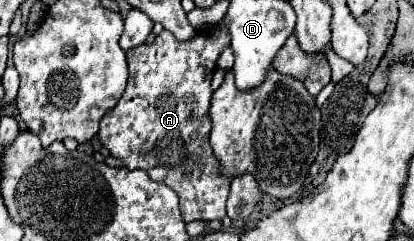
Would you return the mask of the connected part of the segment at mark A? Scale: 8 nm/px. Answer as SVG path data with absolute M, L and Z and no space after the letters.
M221 23L217 25L217 33L211 37L209 33L197 33L191 41L177 41L169 31L163 31L151 45L139 45L127 51L129 63L129 81L123 97L117 101L113 111L107 111L101 119L99 139L109 149L109 153L129 169L143 169L155 181L167 183L179 197L179 207L183 221L211 221L223 219L225 203L229 197L231 177L221 173L221 163L211 151L209 145L209 103L211 103L211 75L215 69L215 61L219 53L229 45L229 35L223 31Z

